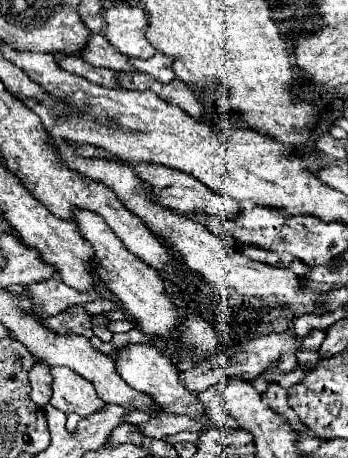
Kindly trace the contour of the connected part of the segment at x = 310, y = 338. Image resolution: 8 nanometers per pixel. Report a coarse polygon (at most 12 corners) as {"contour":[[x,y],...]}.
{"contour":[[316,328],[302,338],[304,350],[318,352],[326,331]]}

